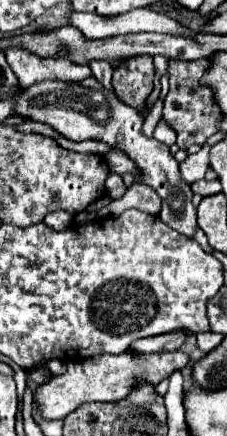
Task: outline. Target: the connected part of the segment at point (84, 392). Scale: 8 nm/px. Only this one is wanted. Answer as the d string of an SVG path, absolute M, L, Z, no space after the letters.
M162 352L162 354L128 354L118 356L92 356L80 362L68 362L68 370L62 376L52 376L46 384L40 384L34 392L38 416L44 420L64 420L70 412L86 402L116 402L132 390L132 382L160 382L174 370L184 368L188 356L184 352Z

